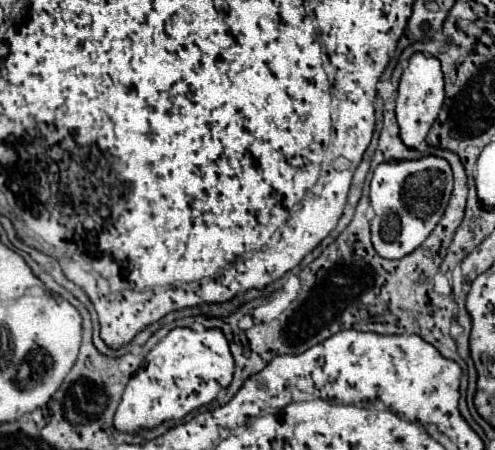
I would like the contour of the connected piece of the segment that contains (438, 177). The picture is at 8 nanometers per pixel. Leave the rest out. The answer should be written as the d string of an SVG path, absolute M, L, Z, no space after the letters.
M430 156L418 162L378 164L370 182L370 202L376 212L370 226L370 238L378 256L398 260L420 248L442 218L450 200L452 184L452 170L448 162L440 158Z

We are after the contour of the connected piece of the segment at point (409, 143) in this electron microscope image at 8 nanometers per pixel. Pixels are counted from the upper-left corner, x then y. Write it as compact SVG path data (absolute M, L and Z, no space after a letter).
M414 54L410 58L408 68L404 70L404 74L400 78L398 96L396 96L396 120L398 120L398 128L400 128L400 138L406 148L416 150L424 142L442 104L444 104L444 80L442 80L440 62L432 56Z

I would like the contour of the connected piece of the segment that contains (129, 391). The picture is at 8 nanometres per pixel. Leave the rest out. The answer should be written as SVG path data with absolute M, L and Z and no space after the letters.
M174 328L150 350L144 366L130 378L114 414L114 428L136 434L142 428L156 428L166 420L184 418L192 410L210 404L222 388L228 388L232 372L234 360L228 340L220 330L196 332L190 328Z

